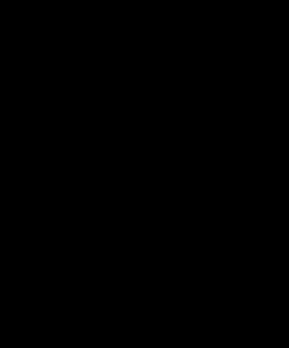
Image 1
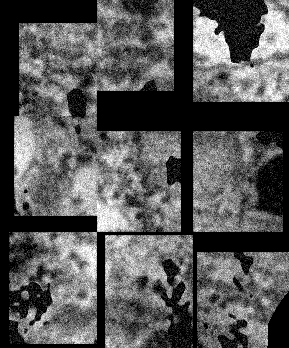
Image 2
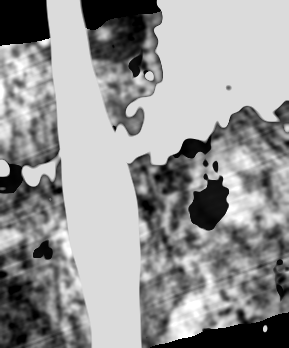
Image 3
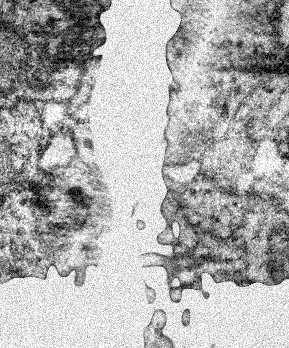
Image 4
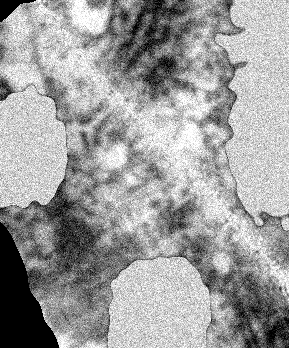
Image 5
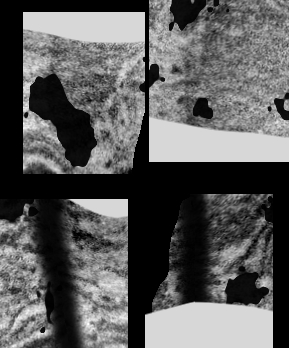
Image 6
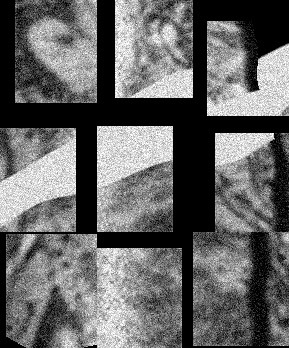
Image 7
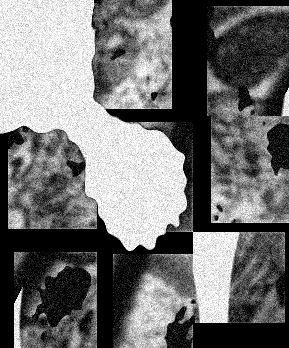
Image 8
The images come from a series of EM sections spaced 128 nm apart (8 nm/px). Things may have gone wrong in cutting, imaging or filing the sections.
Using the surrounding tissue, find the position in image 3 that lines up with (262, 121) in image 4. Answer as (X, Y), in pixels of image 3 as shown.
(108, 82)

